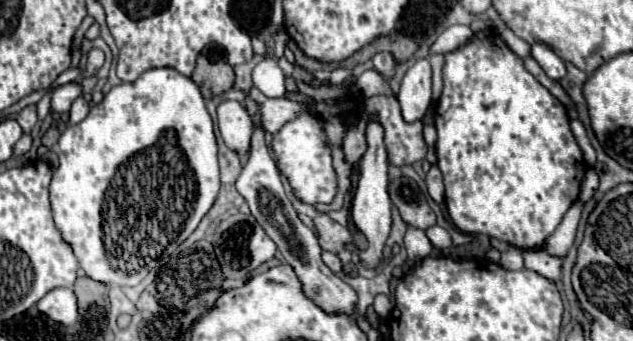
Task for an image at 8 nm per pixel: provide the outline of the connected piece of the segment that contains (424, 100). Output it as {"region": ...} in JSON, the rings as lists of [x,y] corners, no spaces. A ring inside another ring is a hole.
{"region":[[[427,58],[417,60],[405,74],[397,100],[407,122],[421,120],[431,104],[431,64]]]}

